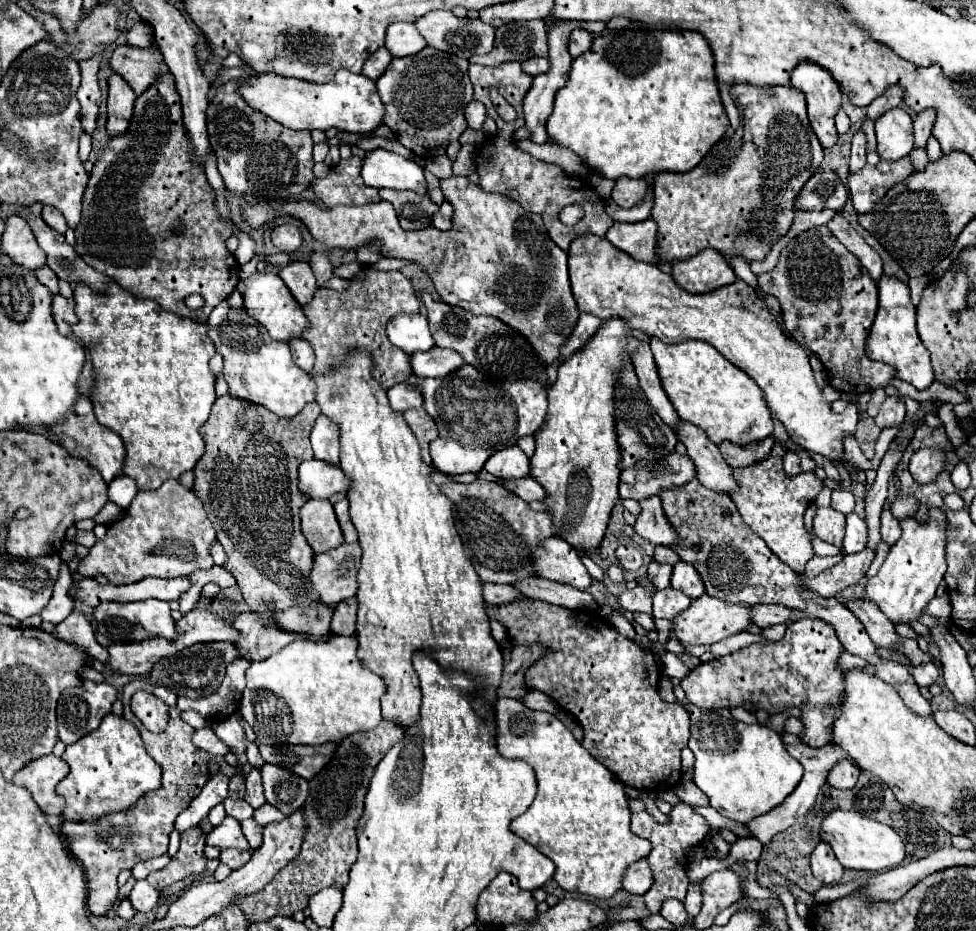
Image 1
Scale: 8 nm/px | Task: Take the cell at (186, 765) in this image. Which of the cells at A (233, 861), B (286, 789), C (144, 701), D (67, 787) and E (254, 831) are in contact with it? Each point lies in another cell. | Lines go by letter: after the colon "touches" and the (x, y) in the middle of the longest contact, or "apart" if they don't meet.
A: apart
B: apart
C: touches (140, 720)
D: touches (143, 794)
E: apart

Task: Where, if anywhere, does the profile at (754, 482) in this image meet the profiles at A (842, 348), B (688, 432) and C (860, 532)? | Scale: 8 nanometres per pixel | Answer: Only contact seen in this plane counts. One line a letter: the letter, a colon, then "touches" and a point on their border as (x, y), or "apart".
A: apart
B: touches (735, 483)
C: apart

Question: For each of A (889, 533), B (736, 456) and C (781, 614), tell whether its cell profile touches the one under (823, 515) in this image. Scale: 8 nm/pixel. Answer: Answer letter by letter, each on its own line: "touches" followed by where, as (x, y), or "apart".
A: apart
B: apart
C: apart

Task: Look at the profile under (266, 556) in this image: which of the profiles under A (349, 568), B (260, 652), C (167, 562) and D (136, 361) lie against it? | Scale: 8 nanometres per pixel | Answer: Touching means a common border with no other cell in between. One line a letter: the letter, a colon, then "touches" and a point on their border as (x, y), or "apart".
A: touches (312, 583)
B: touches (262, 609)
C: touches (205, 512)
D: touches (201, 434)

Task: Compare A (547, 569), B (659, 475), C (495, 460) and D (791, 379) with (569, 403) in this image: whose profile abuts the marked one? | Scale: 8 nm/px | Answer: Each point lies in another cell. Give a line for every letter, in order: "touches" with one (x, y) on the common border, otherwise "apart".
A: touches (568, 542)
B: touches (618, 485)
C: touches (529, 467)
D: touches (621, 319)

